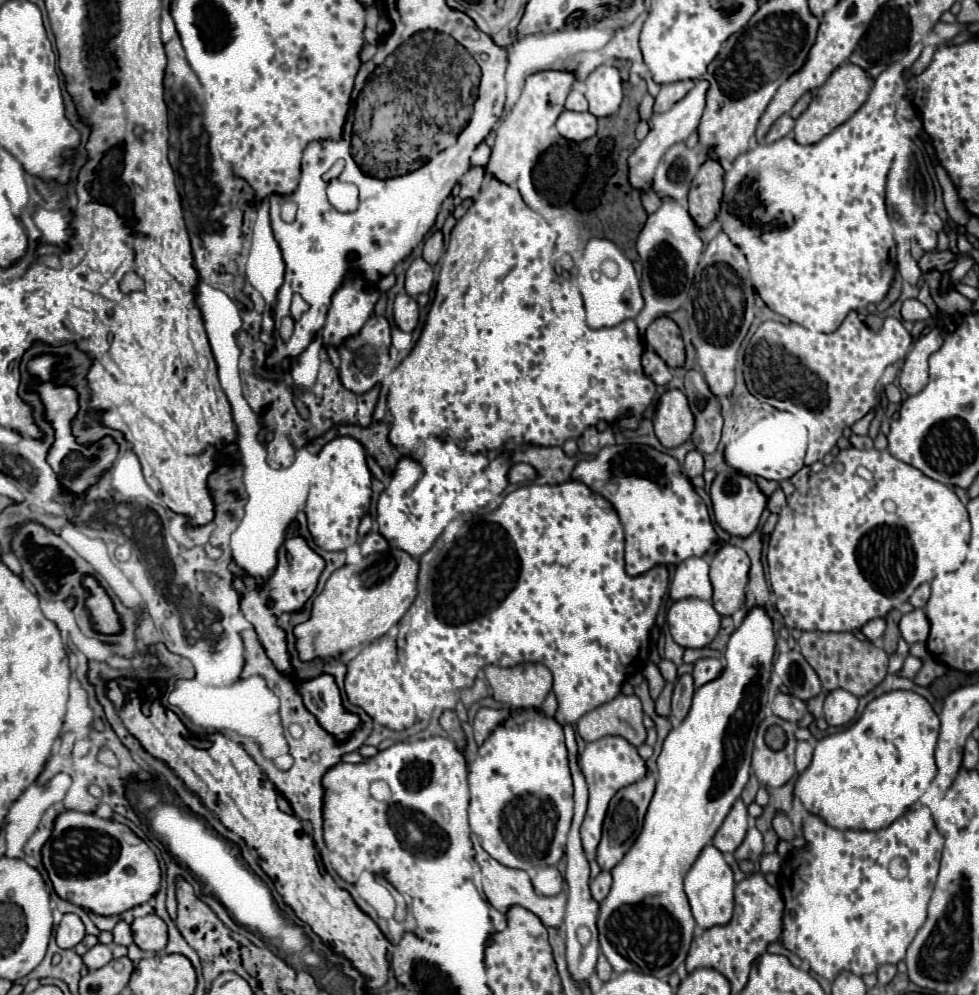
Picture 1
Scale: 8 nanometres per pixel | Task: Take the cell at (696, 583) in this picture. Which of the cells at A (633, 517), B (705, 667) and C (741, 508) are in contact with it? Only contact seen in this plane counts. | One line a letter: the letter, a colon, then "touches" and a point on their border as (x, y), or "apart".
A: touches (689, 558)
B: apart
C: apart

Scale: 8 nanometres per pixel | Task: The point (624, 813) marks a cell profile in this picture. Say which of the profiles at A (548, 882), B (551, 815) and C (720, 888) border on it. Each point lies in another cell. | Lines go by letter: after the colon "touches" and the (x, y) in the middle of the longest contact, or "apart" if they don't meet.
A: apart
B: apart
C: apart

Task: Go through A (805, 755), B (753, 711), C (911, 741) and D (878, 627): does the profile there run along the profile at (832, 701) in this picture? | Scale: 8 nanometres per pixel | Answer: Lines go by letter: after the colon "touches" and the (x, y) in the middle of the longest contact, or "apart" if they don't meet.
A: apart
B: apart
C: touches (850, 723)
D: apart

